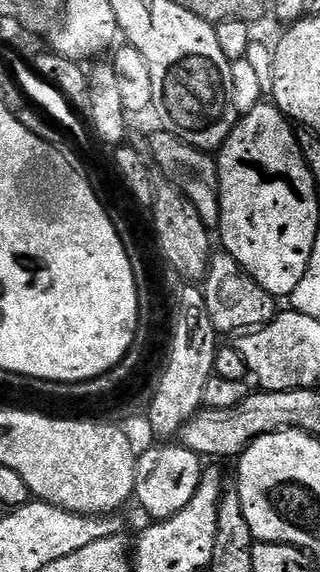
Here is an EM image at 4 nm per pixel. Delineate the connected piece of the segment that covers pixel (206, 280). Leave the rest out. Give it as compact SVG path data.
M223 249L217 250L208 262L208 274L202 280L202 290L210 321L218 333L254 331L257 327L267 325L278 314L277 296L266 293L266 289L262 289L262 285L258 285L254 277L246 274L238 265L238 261L234 261L234 257Z

